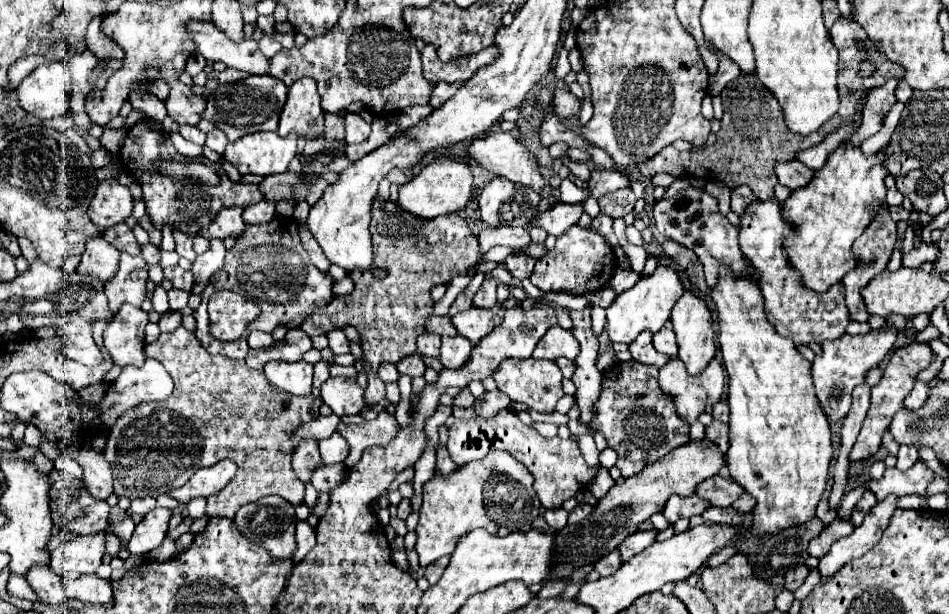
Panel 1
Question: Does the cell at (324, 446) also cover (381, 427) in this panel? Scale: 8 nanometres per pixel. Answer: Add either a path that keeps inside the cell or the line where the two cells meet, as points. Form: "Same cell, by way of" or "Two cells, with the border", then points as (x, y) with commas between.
Two cells, with the border (336, 432), (339, 433), (346, 440), (346, 443), (349, 447), (349, 456), (347, 457), (347, 459), (345, 459), (344, 464)

